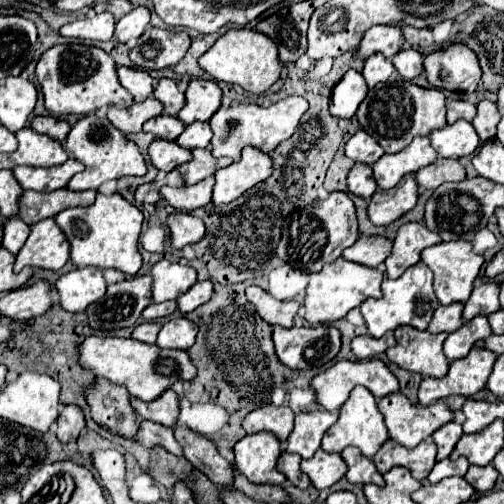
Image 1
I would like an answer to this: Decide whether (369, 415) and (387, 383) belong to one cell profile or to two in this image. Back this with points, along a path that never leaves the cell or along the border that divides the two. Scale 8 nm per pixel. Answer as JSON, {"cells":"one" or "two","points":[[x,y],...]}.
{"cells":"two","points":[[337,412],[347,401],[351,390],[358,385],[367,388],[377,400]]}

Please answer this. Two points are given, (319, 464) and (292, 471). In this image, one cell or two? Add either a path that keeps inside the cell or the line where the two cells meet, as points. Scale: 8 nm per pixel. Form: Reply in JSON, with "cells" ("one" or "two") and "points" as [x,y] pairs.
{"cells":"two","points":[[302,459],[300,465],[301,470],[305,474],[307,474],[307,476],[309,476],[311,485]]}

